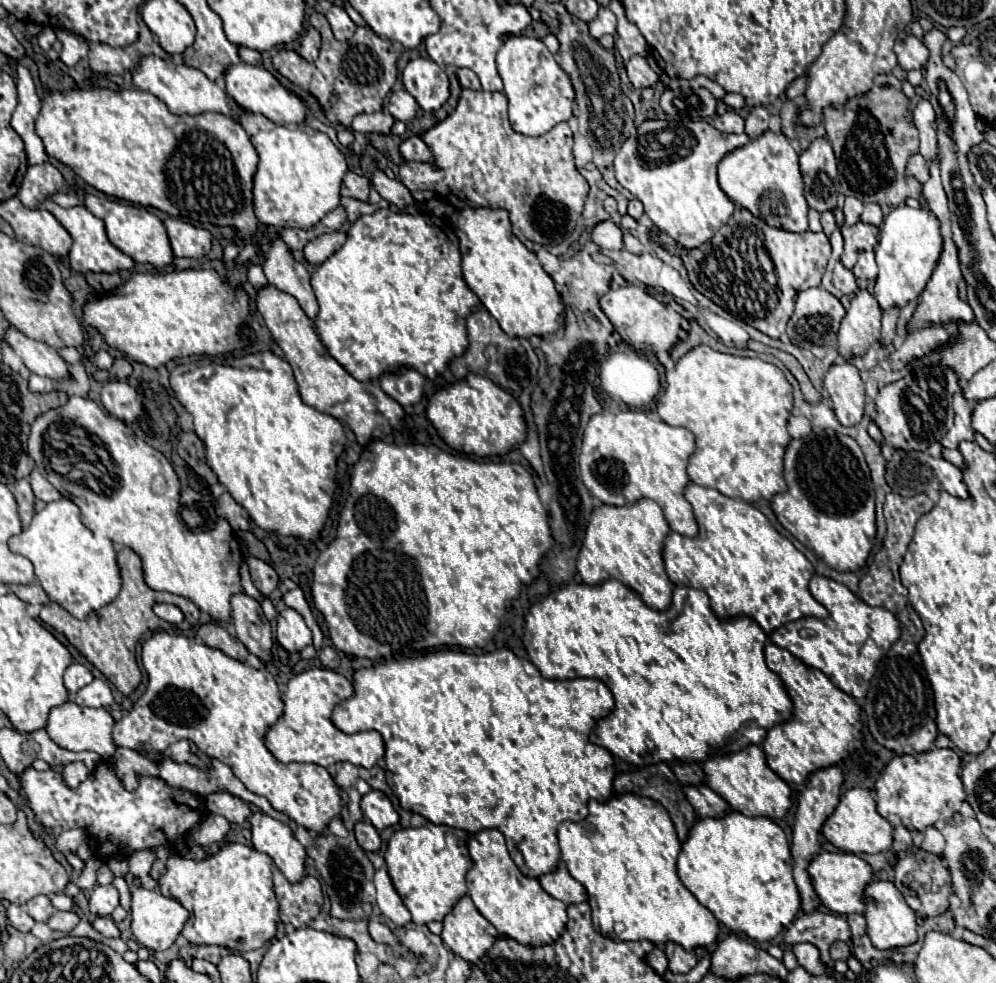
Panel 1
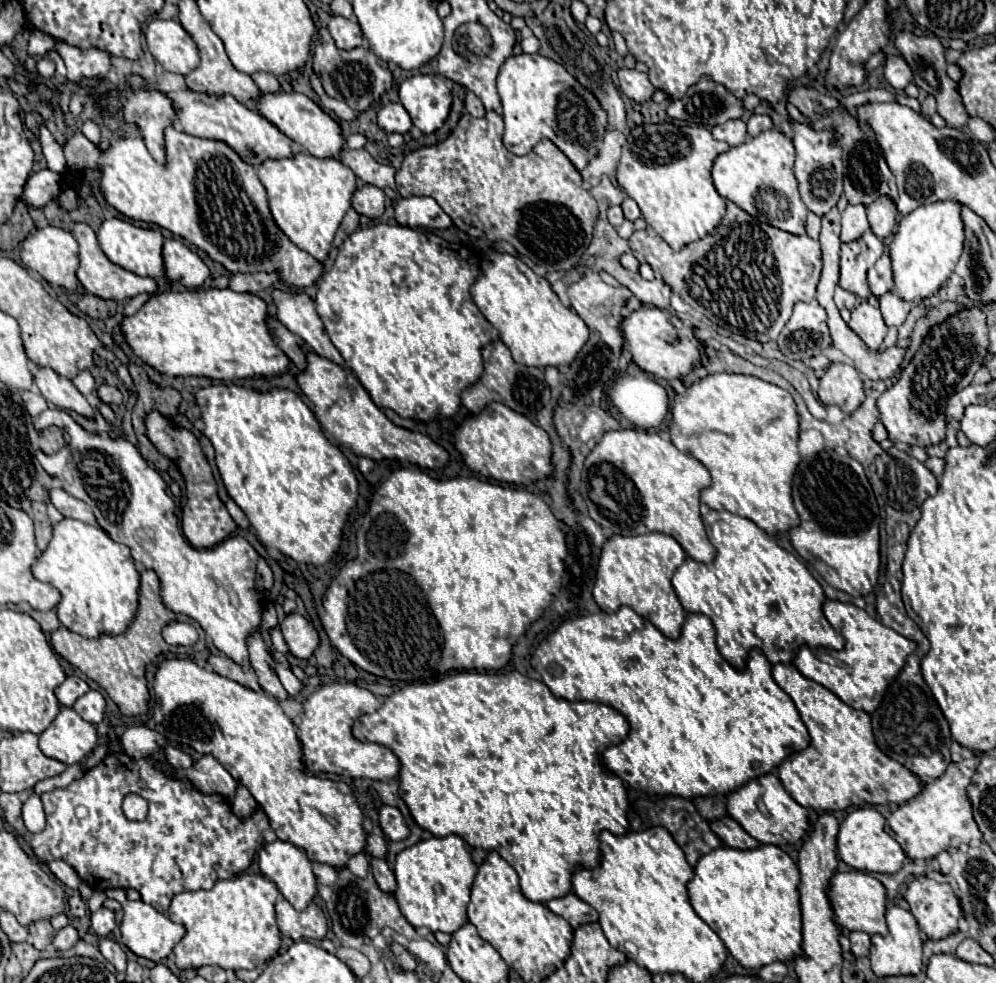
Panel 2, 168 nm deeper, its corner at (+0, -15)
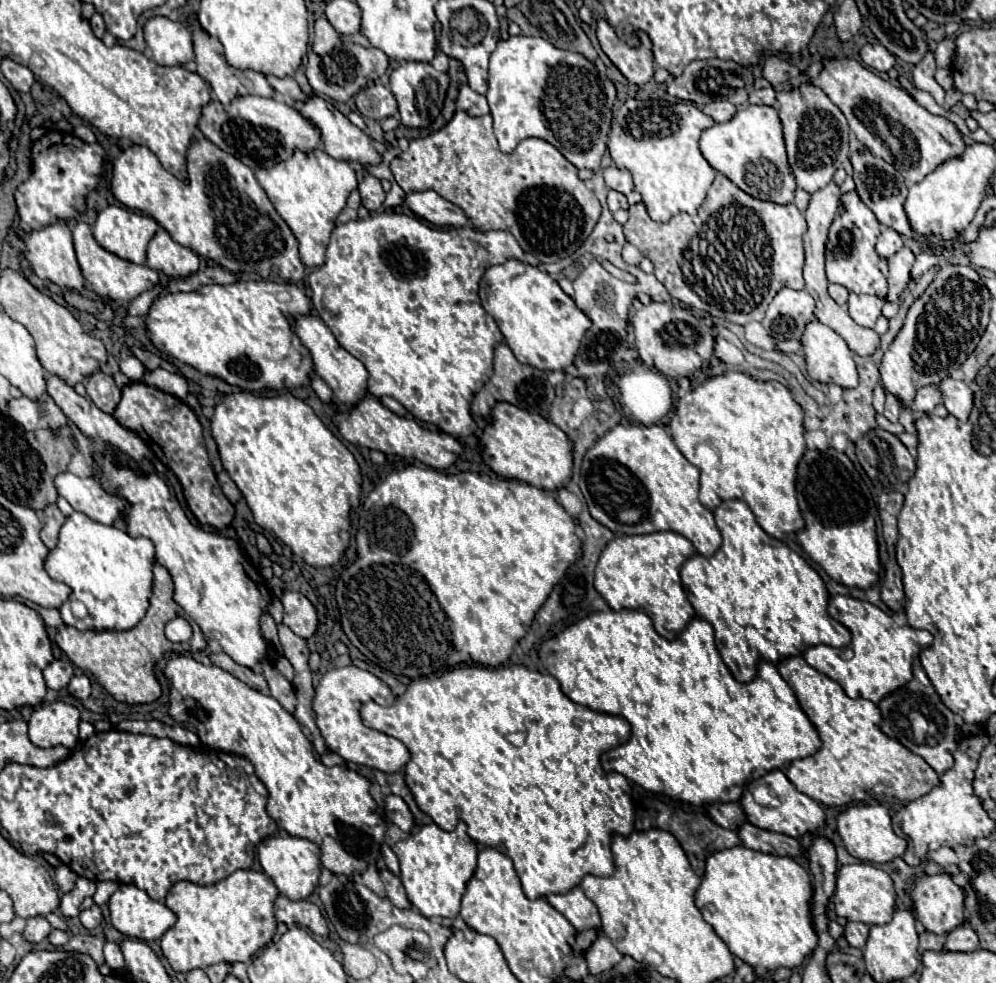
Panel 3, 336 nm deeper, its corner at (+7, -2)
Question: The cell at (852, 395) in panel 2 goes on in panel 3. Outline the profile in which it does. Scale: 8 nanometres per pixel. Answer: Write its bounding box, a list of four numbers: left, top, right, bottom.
[803,319,859,389]

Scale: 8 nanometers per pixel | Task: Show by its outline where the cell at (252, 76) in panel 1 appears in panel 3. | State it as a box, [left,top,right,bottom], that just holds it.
[299,95,381,163]

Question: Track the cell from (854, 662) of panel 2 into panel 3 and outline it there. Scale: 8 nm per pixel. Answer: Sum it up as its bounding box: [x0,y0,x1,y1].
[803,595,933,703]

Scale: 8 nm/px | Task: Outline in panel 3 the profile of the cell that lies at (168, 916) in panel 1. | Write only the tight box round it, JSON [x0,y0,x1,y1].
[109,885,175,941]

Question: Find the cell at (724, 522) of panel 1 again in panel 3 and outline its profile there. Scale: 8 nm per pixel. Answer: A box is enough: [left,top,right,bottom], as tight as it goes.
[679,501,851,681]

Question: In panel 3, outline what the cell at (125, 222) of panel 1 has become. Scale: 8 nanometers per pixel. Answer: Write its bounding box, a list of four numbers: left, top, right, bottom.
[93,205,159,263]

